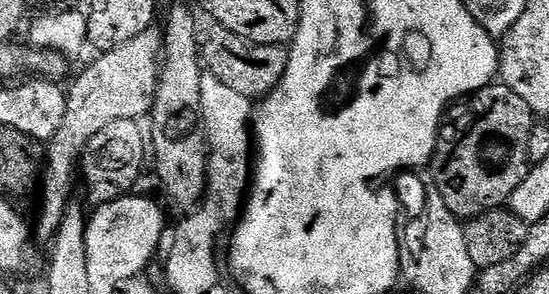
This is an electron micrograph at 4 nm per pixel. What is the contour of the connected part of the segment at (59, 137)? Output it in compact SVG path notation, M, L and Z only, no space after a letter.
M159 27L148 28L138 38L130 38L130 42L122 42L122 46L114 46L109 52L99 53L97 60L73 82L72 88L67 89L68 101L66 102L66 118L62 118L62 126L54 138L47 141L46 159L42 173L42 192L44 197L40 200L40 220L44 223L45 241L56 239L58 226L62 226L64 212L68 209L73 199L72 187L78 184L78 161L83 157L88 143L110 122L122 122L123 120L143 121L151 113L158 86L160 85L160 69L164 59L164 33Z

